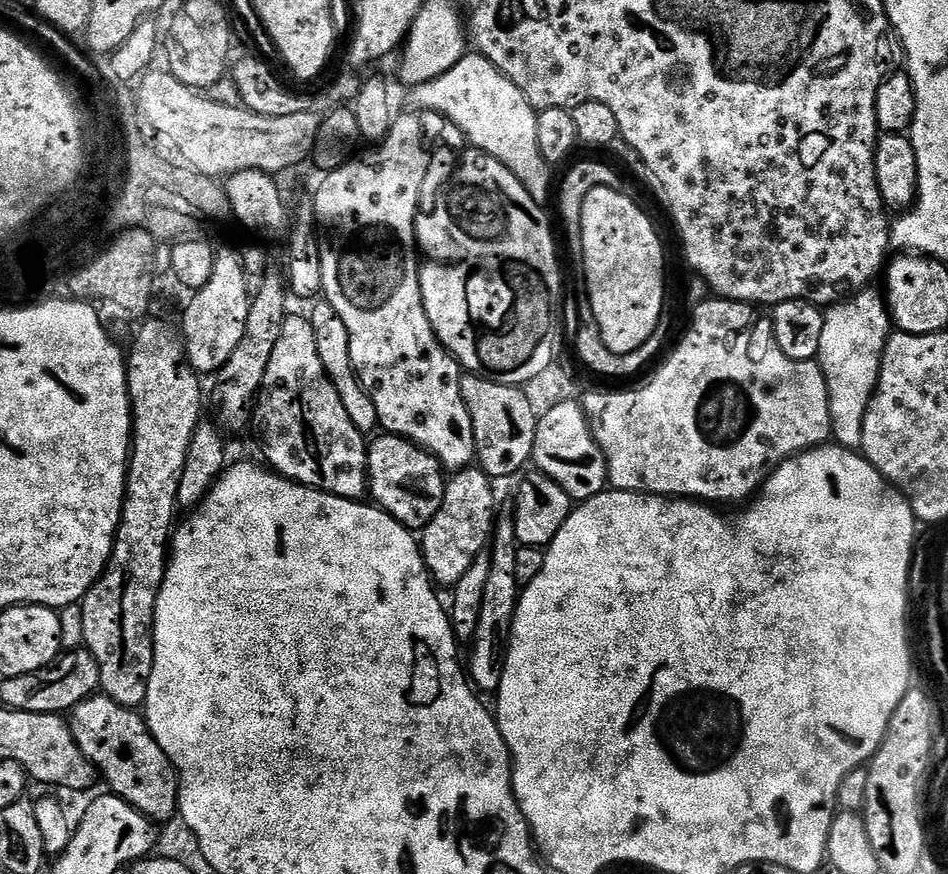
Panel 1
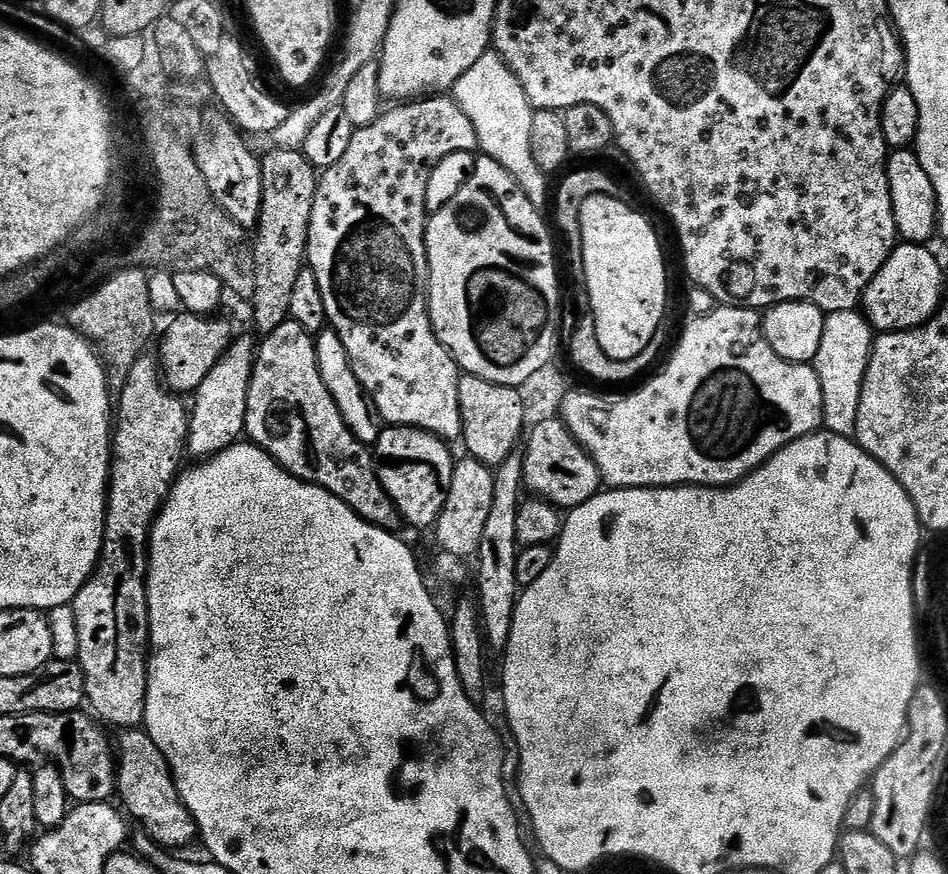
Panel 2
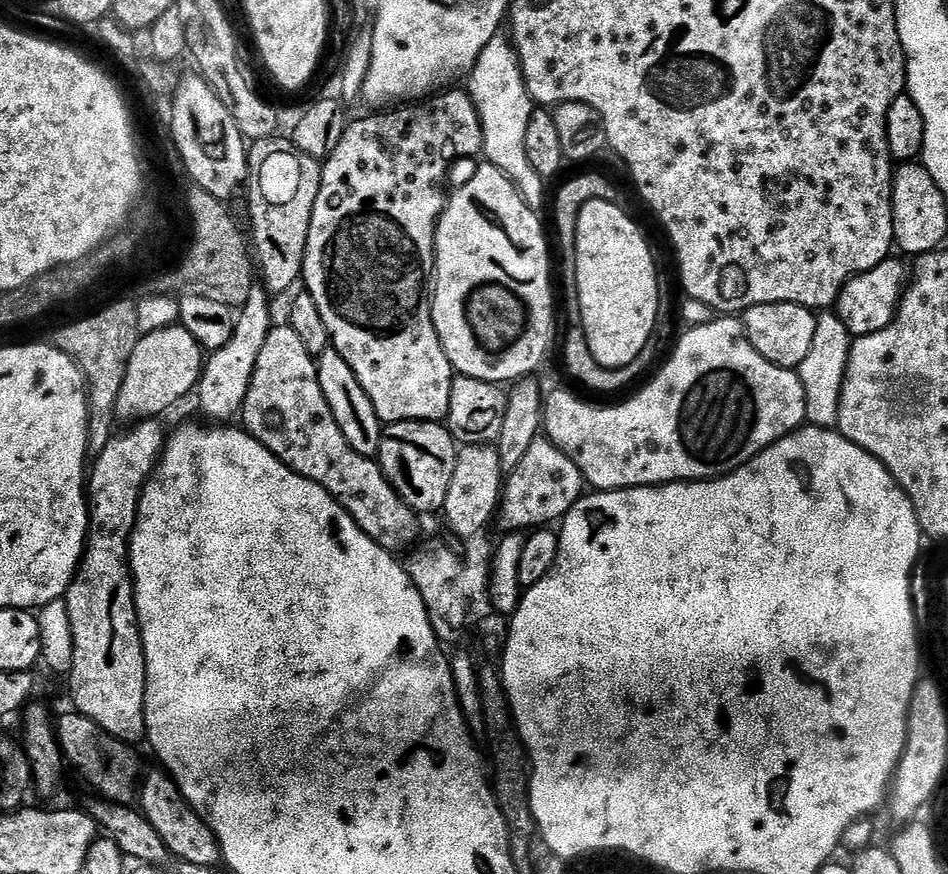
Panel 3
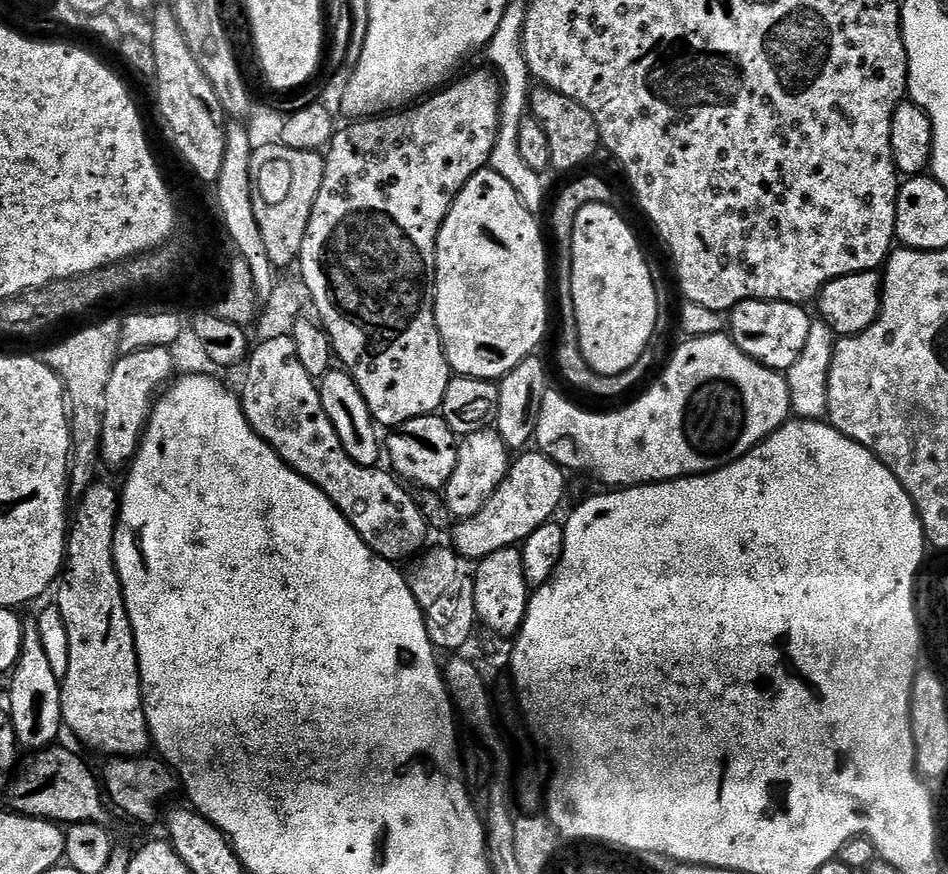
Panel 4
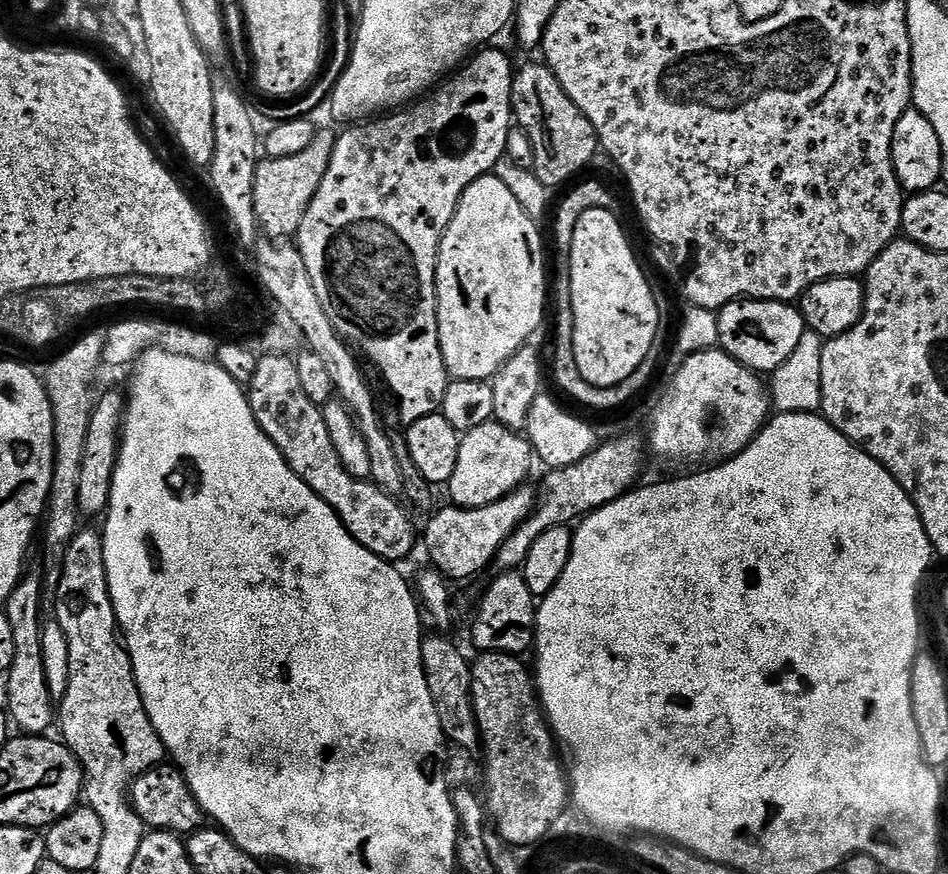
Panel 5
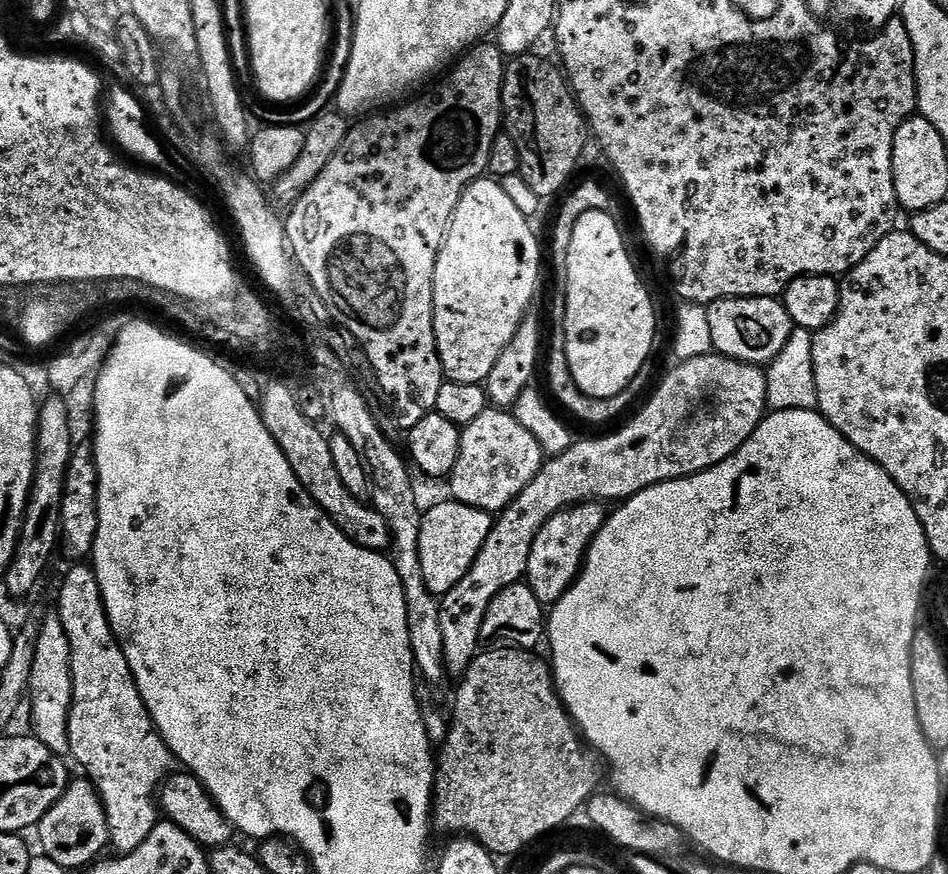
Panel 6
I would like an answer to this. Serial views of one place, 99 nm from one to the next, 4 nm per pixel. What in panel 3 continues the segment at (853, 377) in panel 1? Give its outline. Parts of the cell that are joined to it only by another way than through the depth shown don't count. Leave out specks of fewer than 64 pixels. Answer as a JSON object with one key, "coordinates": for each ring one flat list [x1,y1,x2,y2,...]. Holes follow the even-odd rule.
{"coordinates":[[824,310,817,315,814,326,814,343,810,345,810,354,806,354,806,358,802,358,798,369,802,390,806,390,806,414,809,425,829,430,836,428,840,395,852,341,853,337,849,336,846,326,836,316,835,311]]}

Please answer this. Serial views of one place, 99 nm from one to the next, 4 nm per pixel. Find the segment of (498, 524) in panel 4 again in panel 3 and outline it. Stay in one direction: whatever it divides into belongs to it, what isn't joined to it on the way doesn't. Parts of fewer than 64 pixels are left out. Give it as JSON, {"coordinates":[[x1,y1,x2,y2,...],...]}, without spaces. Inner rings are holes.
{"coordinates":[[542,434,526,450,526,458,518,462,513,472,507,473,502,488,498,520,508,530,536,530,563,521,564,515,585,495,586,481,578,466,547,435]]}

